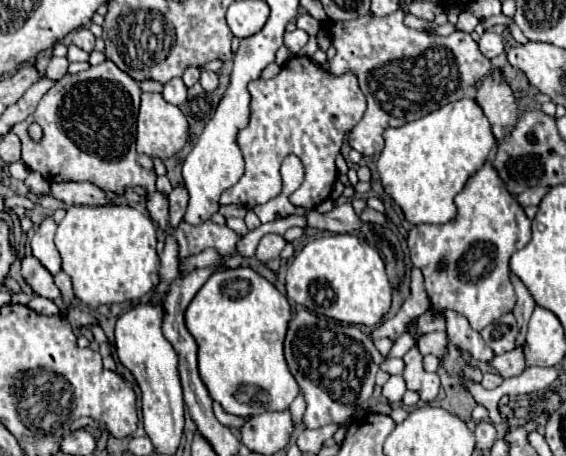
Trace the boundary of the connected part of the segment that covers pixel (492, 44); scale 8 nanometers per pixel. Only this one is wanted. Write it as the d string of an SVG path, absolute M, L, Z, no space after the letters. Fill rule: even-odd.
M485 32L485 34L481 36L481 40L479 40L479 52L481 52L485 58L495 58L495 56L499 56L503 50L505 50L505 46L503 46L503 40L501 40L499 34L495 34L495 32Z

